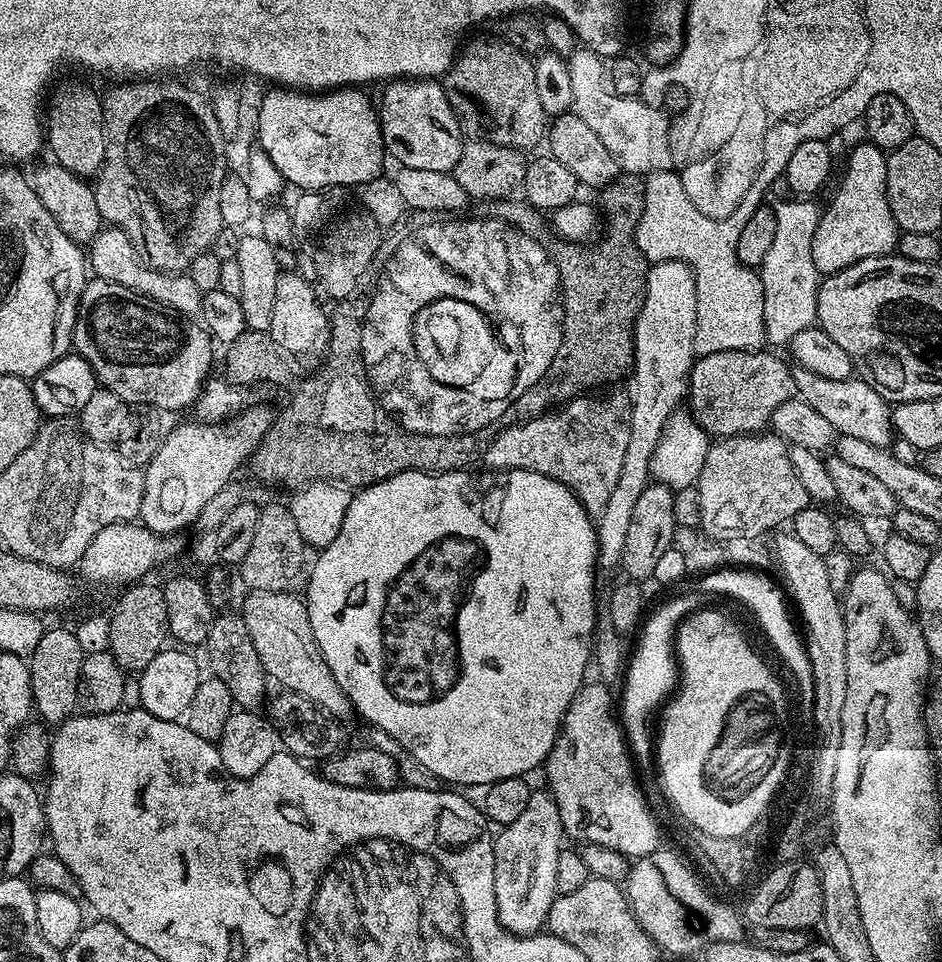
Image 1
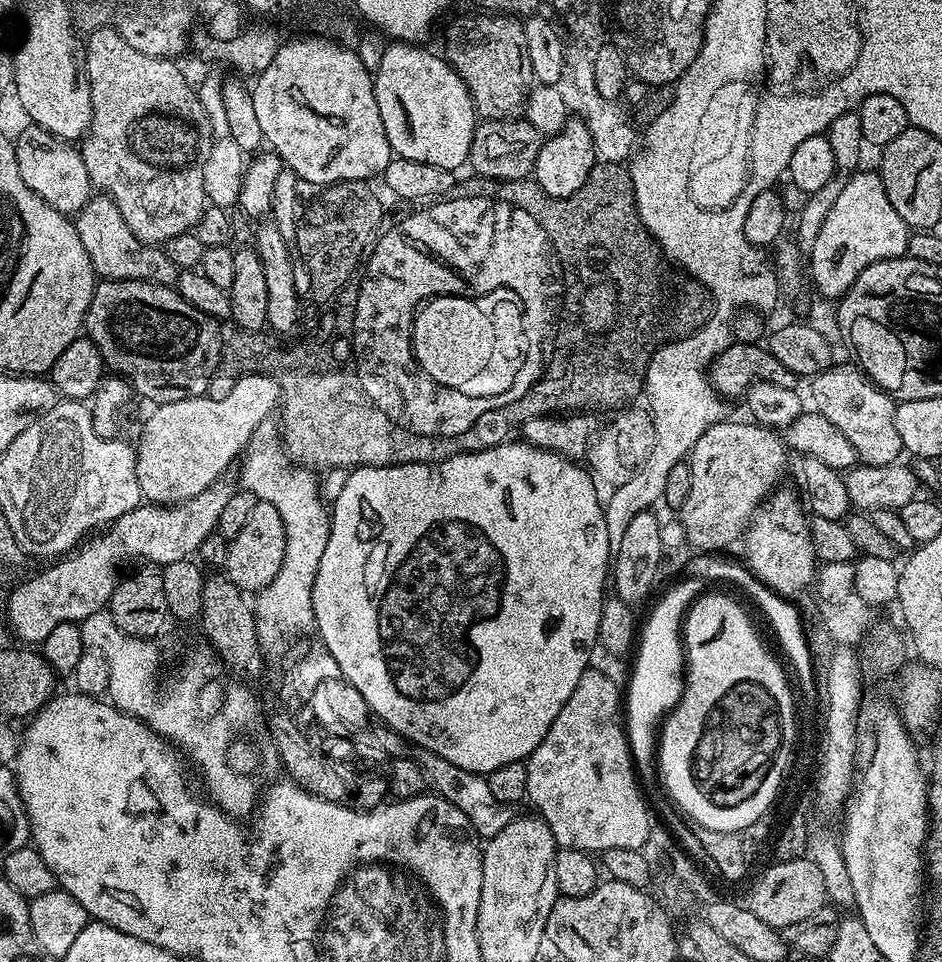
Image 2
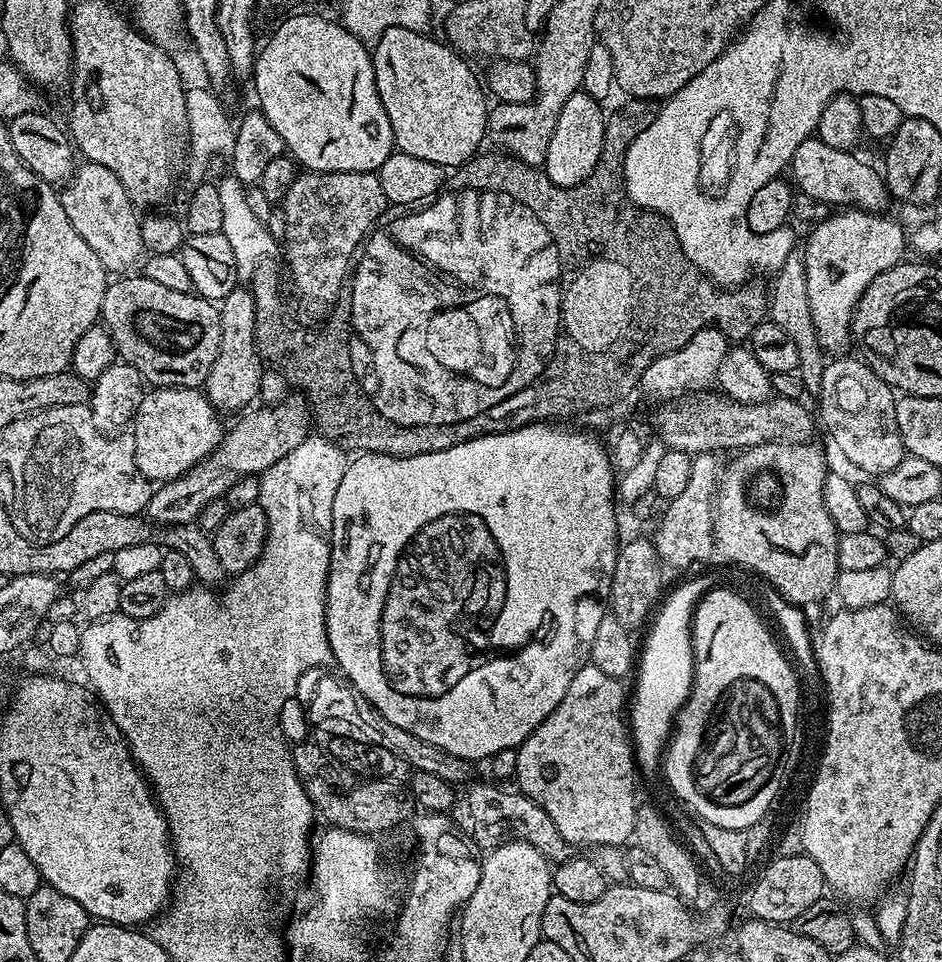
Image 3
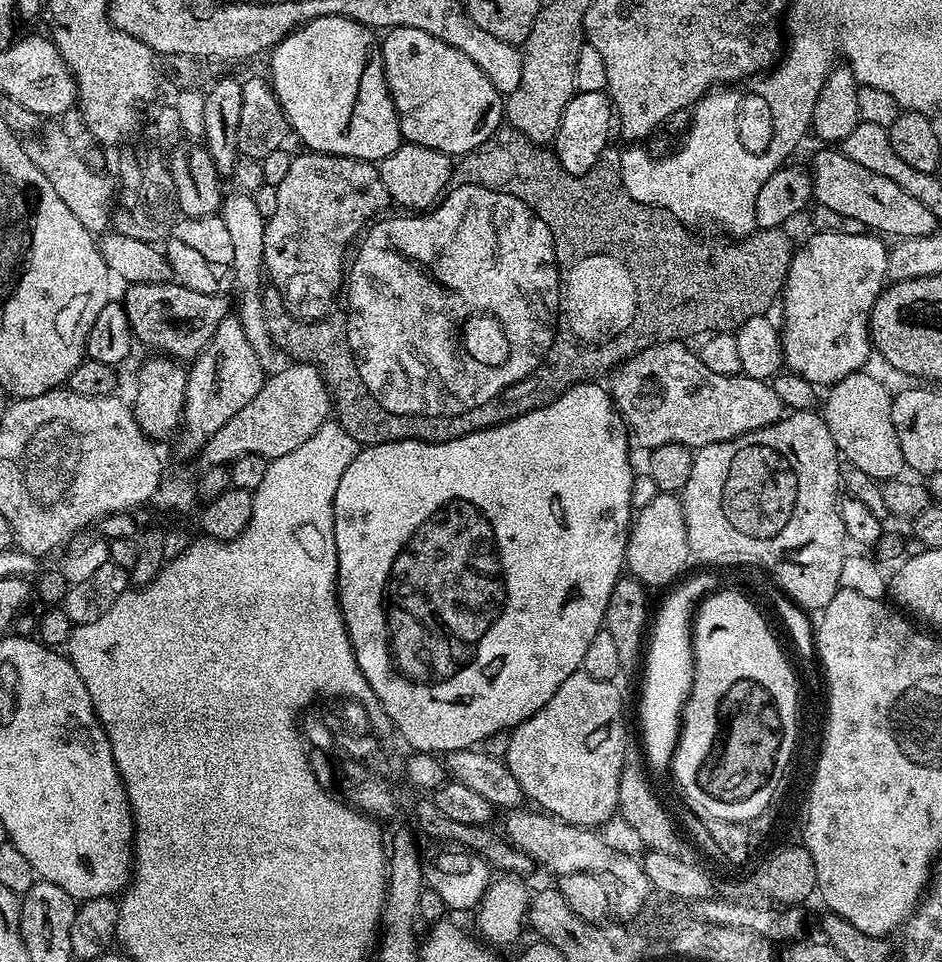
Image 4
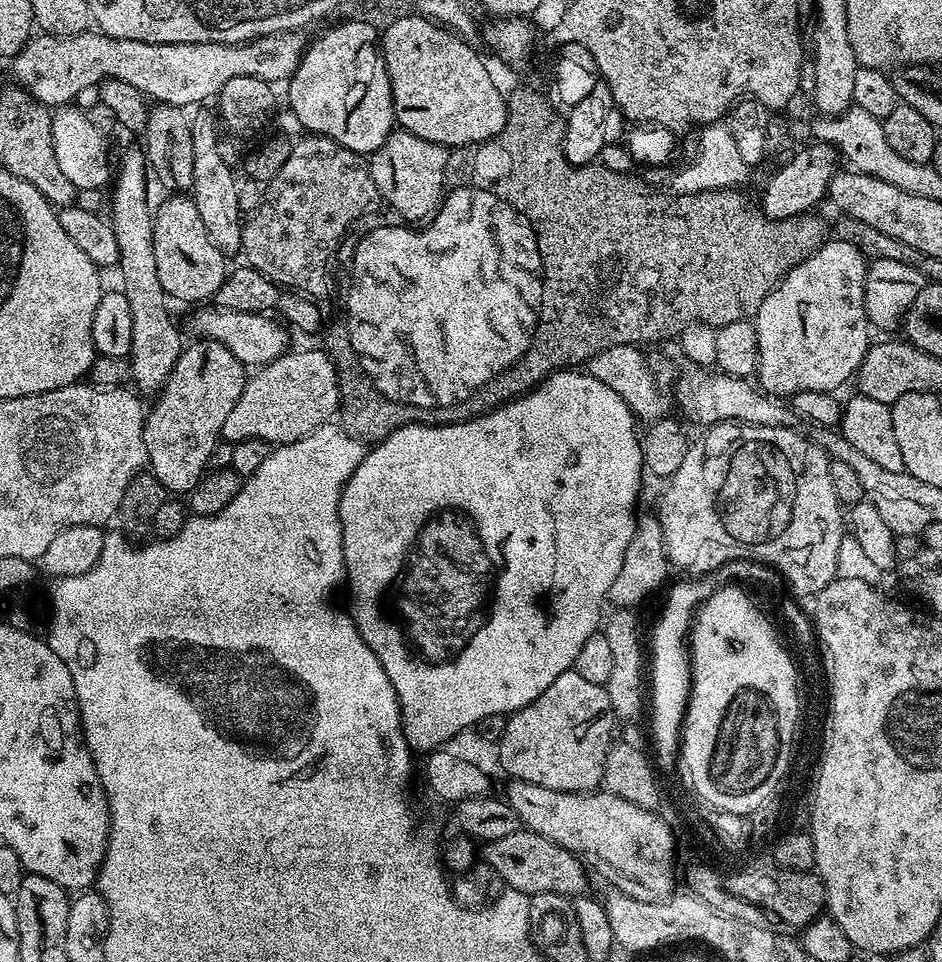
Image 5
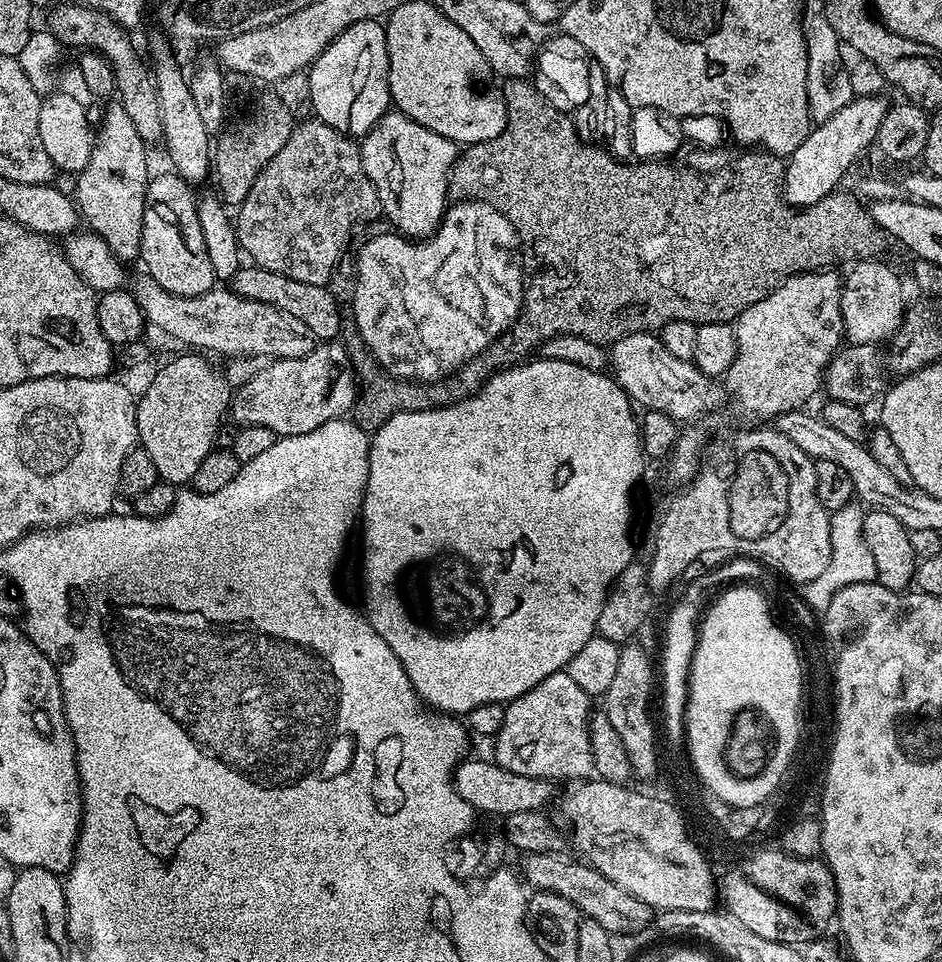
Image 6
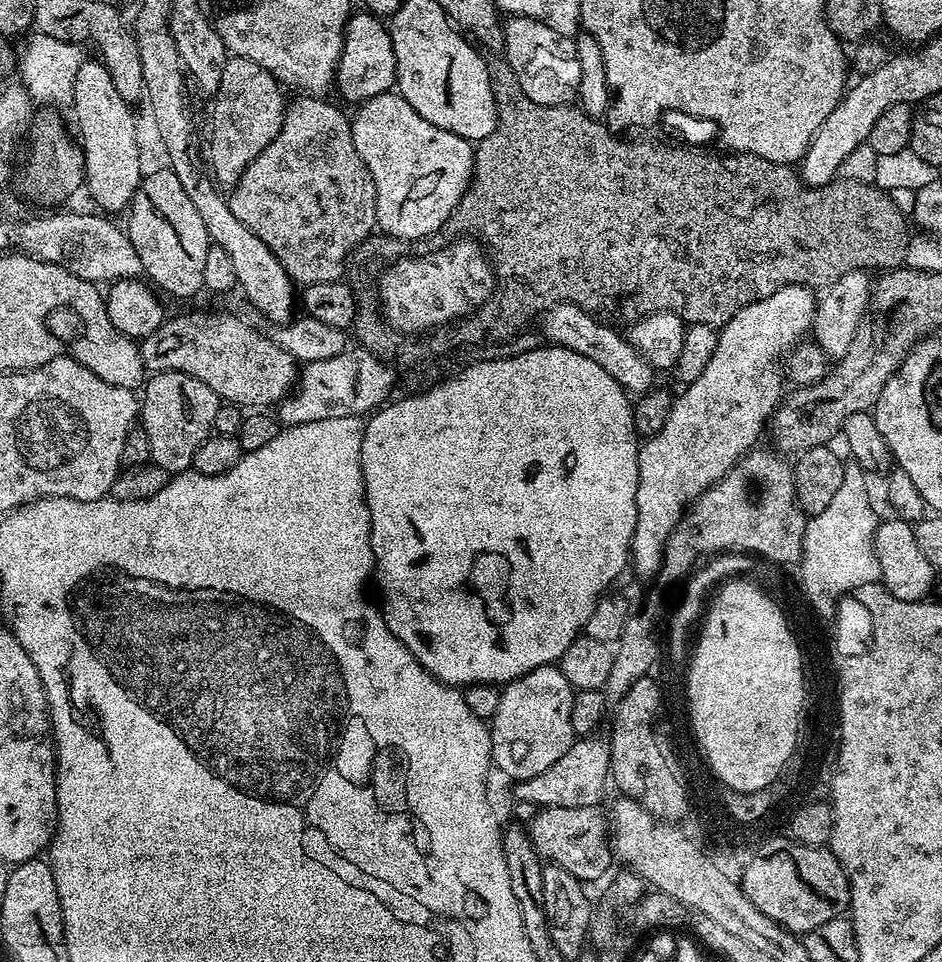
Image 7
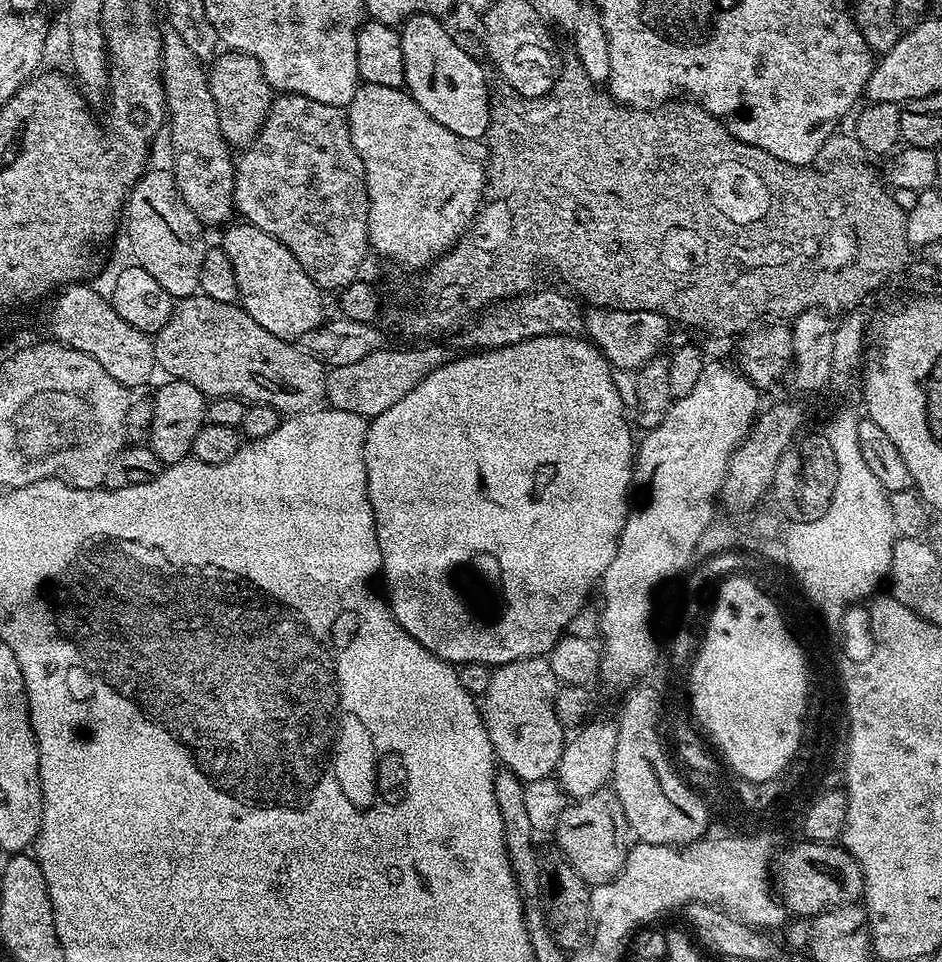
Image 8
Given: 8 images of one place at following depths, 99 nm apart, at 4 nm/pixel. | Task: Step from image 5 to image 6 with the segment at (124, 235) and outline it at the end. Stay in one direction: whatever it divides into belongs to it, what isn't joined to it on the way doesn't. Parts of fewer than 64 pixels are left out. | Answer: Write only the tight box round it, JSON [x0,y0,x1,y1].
[74,102,149,262]

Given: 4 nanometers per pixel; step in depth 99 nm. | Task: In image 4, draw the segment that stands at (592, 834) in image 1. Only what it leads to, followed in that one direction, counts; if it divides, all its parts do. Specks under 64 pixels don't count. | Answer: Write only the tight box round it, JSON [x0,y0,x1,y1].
[503,671,624,829]

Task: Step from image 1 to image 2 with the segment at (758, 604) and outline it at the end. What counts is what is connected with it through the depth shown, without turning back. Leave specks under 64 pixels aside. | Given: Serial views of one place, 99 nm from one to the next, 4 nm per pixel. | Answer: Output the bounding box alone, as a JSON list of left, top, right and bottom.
[683,553,815,686]

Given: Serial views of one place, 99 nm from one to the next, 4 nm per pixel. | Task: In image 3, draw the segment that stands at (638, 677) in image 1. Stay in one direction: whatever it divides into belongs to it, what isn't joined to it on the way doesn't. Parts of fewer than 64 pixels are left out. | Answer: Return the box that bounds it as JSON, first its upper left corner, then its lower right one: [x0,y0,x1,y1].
[630,576,713,764]

